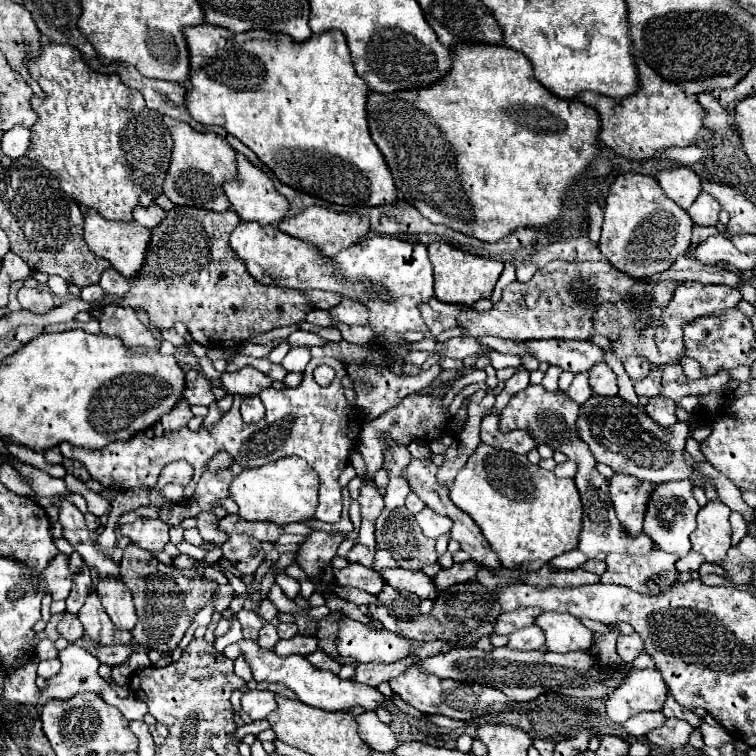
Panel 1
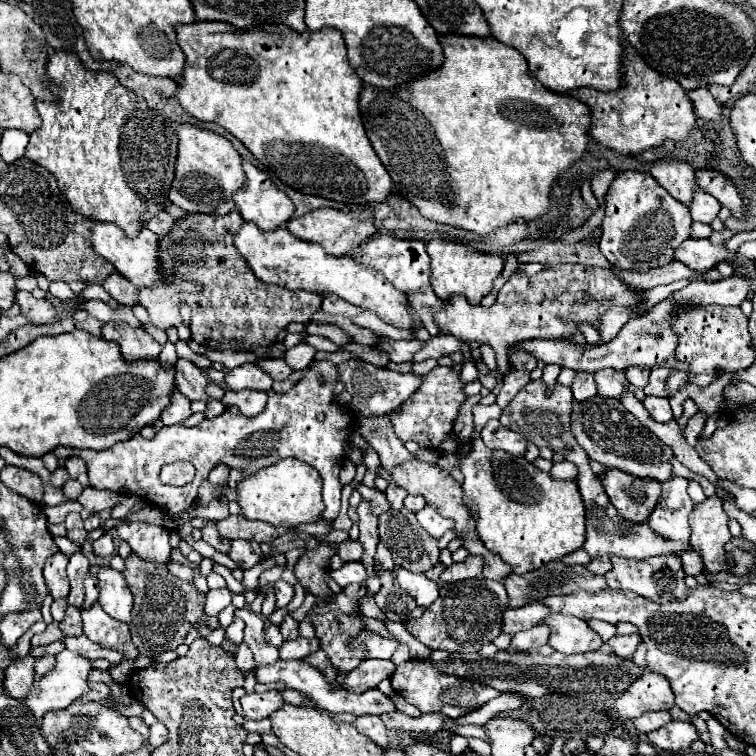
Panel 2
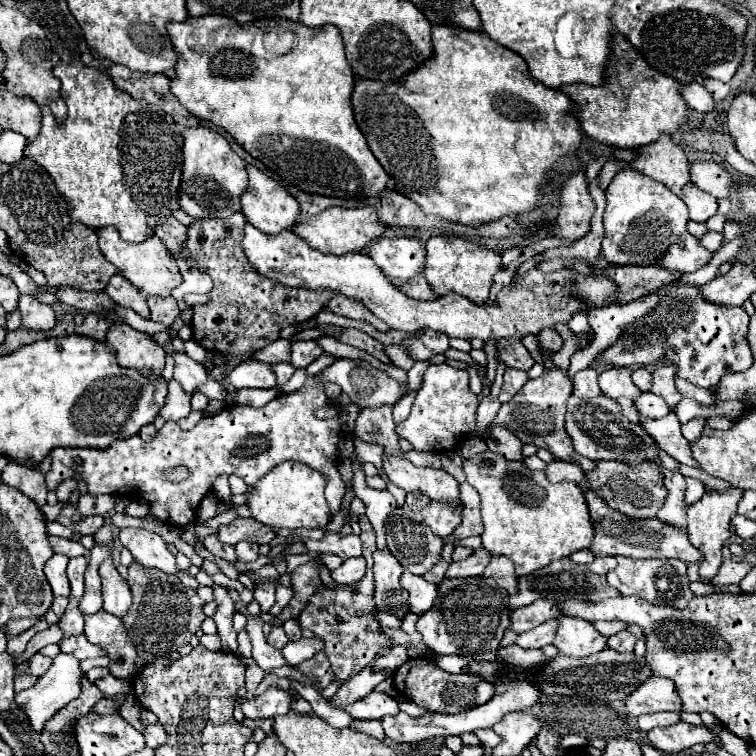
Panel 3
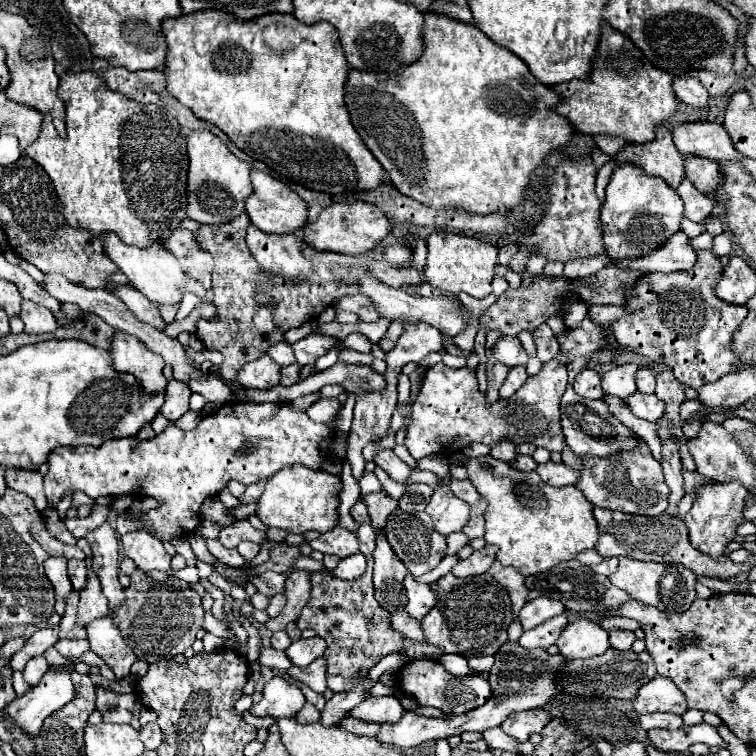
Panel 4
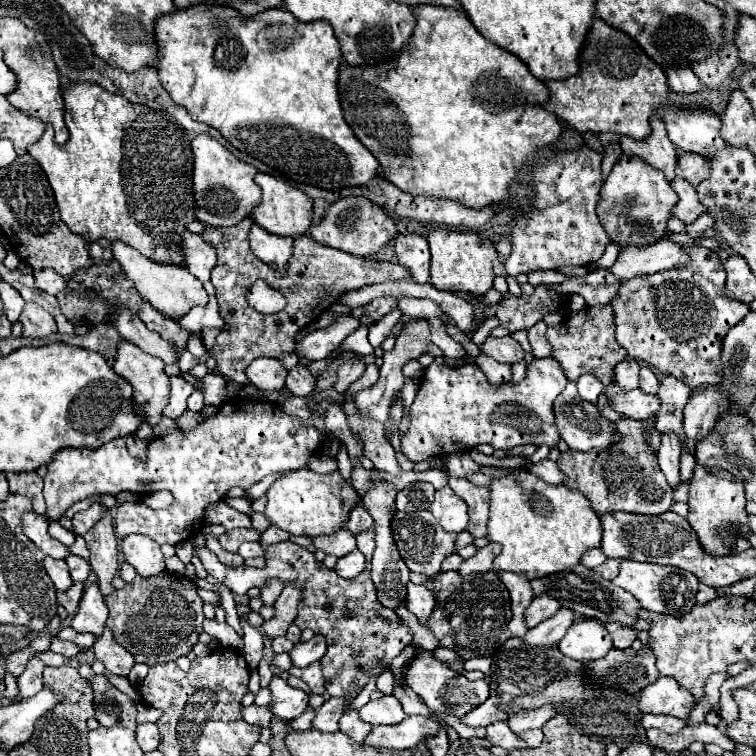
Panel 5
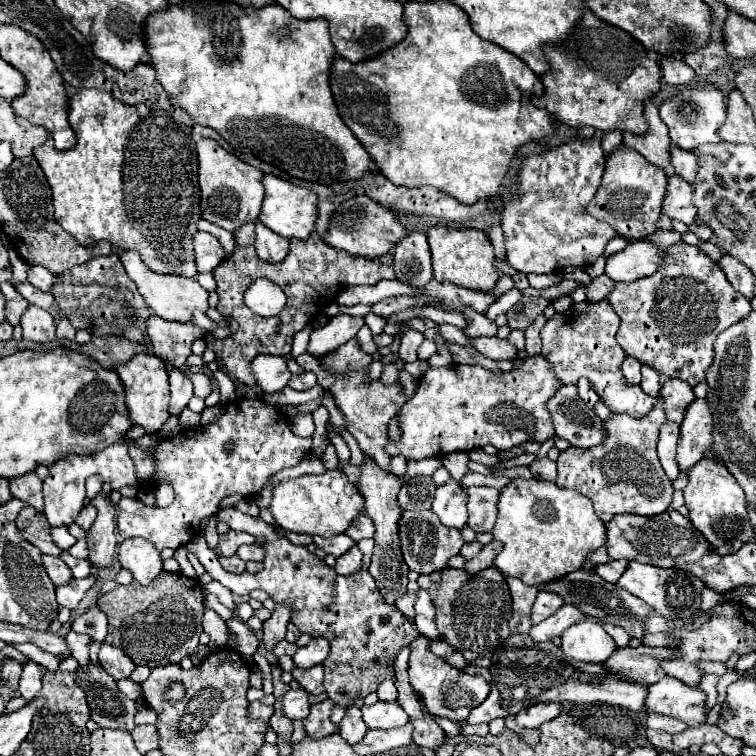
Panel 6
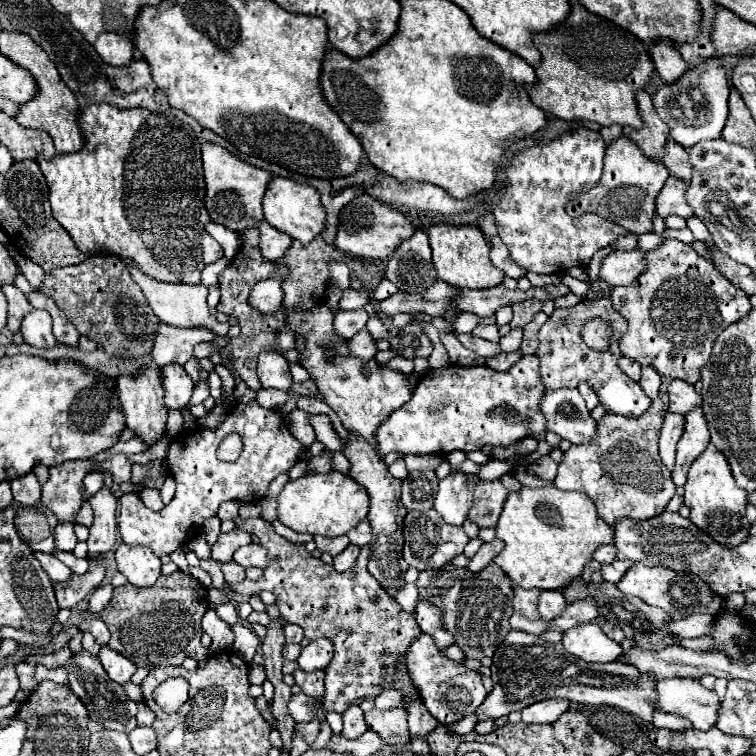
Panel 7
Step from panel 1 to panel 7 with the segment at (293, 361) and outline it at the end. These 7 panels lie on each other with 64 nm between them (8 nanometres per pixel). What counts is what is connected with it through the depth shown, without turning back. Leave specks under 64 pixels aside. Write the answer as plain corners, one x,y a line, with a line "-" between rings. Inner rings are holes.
364,308
360,310
338,310
336,320
334,320
334,330
338,336
350,340
358,330
364,328
368,322
368,314

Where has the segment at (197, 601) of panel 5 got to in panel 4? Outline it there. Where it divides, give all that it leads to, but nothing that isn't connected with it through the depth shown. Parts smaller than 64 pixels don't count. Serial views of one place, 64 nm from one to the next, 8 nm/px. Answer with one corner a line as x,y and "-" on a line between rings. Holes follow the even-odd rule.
136,570
136,574
130,578
130,586
124,590
124,596
126,600
116,612
112,612
112,620
138,660
148,664
164,658
170,660
184,654
184,650
194,644
196,632
204,622
204,610
200,608
200,596
190,588
188,582
164,572
144,574

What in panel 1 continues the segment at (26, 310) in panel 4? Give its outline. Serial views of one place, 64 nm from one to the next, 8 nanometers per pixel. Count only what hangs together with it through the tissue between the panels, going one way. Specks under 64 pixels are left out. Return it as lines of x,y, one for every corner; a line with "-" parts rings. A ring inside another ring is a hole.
20,288
18,300
24,310
30,310
34,314
46,314
48,310
54,310
56,306
56,300
48,290
38,292
36,288

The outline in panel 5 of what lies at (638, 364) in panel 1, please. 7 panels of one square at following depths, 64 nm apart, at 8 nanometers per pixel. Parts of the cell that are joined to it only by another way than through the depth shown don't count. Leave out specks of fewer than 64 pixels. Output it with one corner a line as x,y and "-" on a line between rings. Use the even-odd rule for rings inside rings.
648,366
640,368
640,388
646,394
656,394
658,392
658,376

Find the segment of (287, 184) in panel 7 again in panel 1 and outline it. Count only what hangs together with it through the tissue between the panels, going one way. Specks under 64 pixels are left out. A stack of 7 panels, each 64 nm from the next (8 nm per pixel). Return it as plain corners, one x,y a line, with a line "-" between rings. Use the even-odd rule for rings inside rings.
240,152
236,154
236,164
238,164
238,178
224,184
232,208
238,212
240,220
254,220
260,226
268,226
268,224
276,226
282,218
286,218
290,210
290,202
274,188
274,182
260,168
256,168
244,154

